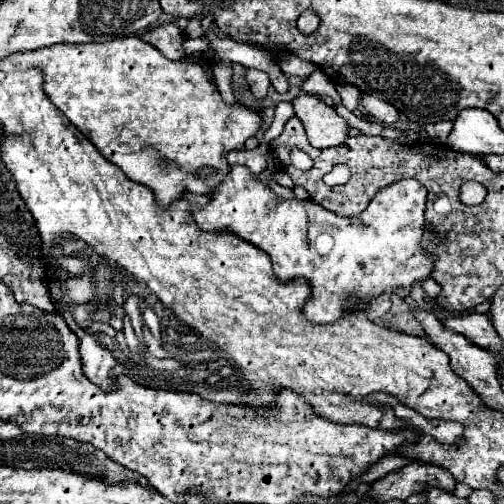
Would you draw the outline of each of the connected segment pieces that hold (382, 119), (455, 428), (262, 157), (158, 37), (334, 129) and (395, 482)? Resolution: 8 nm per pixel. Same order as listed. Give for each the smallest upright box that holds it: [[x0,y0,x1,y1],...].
[[361,93,399,125],[437,421,463,443],[229,143,267,175],[141,21,187,61],[291,95,349,149],[365,461,455,503]]

